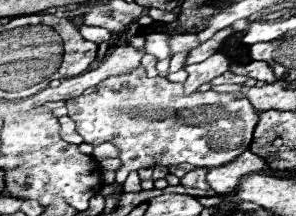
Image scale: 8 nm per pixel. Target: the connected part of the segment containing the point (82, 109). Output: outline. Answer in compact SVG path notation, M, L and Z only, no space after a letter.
M138 67L134 69L132 73L126 73L126 75L118 75L118 77L108 77L104 81L100 81L96 87L92 89L86 89L80 97L74 97L70 101L66 101L66 109L68 109L68 117L76 123L76 133L82 135L84 143L90 143L90 145L100 145L100 143L114 143L118 149L120 149L120 161L122 161L122 167L116 171L116 181L118 183L124 183L124 179L128 177L130 171L138 171L140 167L154 167L154 165L180 165L180 163L190 163L194 167L220 167L220 165L226 165L230 163L232 159L236 159L240 153L244 153L252 141L252 133L254 133L254 127L258 123L258 113L254 111L254 107L248 103L248 99L232 99L230 95L224 95L224 93L214 93L214 91L208 91L208 93L192 93L188 97L182 95L182 85L180 83L172 83L168 81L166 77L146 77L146 71L144 67Z

